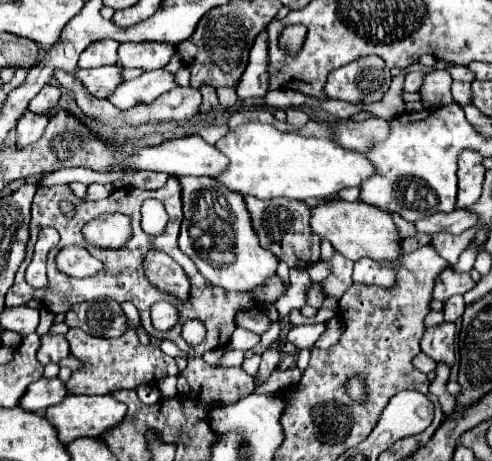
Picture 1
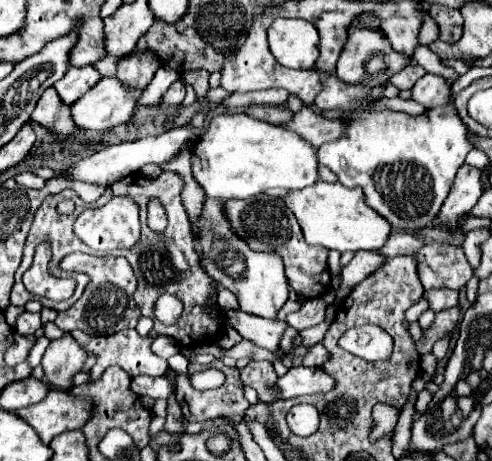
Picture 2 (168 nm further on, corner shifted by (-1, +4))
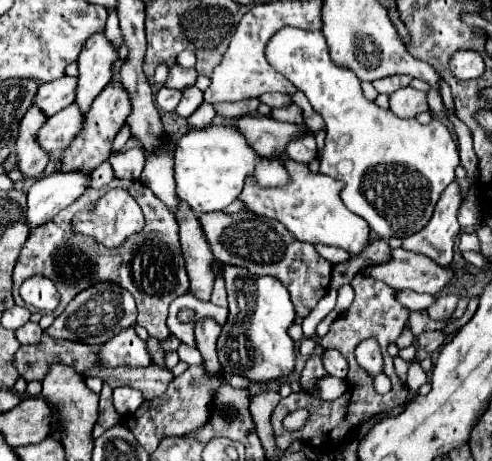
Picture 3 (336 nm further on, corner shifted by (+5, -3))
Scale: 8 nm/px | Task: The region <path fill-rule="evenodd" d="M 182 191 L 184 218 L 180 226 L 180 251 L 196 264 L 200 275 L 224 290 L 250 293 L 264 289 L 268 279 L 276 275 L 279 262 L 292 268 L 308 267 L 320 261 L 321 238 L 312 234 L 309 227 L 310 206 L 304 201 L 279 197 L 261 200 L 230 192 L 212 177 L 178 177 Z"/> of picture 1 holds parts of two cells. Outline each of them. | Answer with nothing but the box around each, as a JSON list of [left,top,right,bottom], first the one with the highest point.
[[178,177,279,293],[244,196,322,269]]

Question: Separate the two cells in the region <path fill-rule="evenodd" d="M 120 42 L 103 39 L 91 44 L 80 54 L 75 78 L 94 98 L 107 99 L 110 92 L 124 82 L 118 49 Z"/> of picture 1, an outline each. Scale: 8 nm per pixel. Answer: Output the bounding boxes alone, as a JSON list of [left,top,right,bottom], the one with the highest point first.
[[78,39,120,69],[75,63,124,99]]

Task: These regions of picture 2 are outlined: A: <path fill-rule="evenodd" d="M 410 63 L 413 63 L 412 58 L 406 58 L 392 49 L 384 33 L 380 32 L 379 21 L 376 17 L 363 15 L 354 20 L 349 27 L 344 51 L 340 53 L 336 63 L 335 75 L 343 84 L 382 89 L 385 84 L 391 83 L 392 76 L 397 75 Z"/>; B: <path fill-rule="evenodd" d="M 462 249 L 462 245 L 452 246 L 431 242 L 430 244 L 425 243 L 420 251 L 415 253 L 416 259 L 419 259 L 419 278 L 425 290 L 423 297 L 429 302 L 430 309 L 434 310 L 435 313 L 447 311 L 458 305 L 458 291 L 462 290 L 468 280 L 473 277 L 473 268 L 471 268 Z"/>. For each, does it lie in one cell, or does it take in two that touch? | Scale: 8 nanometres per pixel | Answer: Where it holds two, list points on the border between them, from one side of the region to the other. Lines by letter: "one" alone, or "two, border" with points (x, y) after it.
A: one
B: two, border (425, 291), (439, 288), (453, 288), (457, 291)

